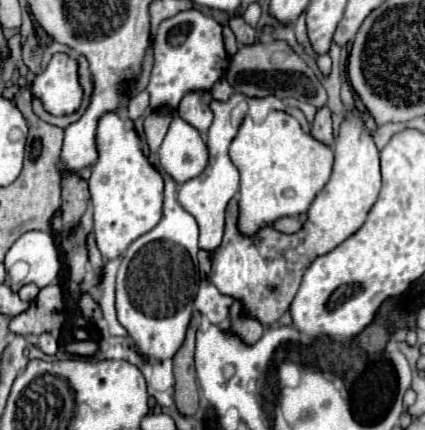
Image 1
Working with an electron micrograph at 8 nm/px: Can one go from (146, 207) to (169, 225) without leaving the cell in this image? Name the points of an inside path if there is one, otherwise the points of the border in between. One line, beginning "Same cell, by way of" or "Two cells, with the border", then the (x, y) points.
Two cells, with the border (121, 257), (134, 240), (150, 232), (162, 219), (164, 199), (164, 179), (162, 178), (162, 173)

